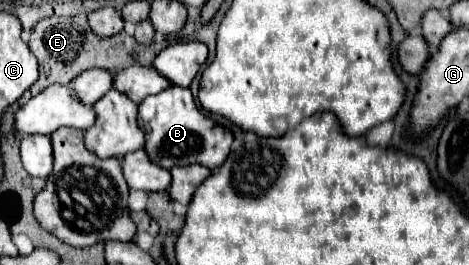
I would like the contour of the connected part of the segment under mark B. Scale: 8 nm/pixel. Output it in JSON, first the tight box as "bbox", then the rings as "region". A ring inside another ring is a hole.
{"bbox":[138,85,234,169],"region":[[[170,85],[166,91],[146,97],[146,101],[138,105],[138,123],[146,133],[146,153],[164,169],[172,169],[176,163],[200,163],[214,169],[224,163],[234,141],[234,133],[230,129],[220,129],[222,135],[216,131],[218,125],[202,113],[192,91],[180,85]]]}

